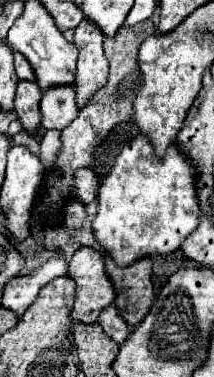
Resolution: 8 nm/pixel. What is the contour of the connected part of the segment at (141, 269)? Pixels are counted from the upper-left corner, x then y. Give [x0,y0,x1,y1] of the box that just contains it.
[104,256,154,326]

